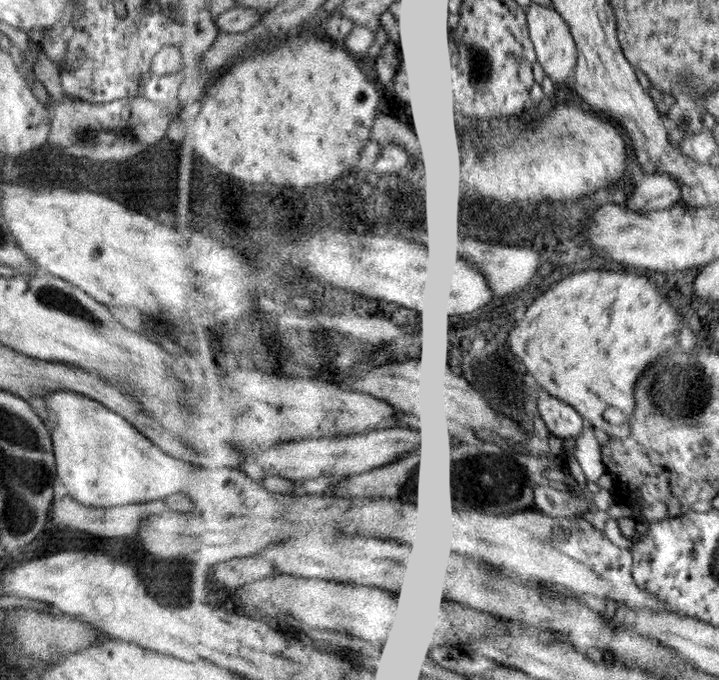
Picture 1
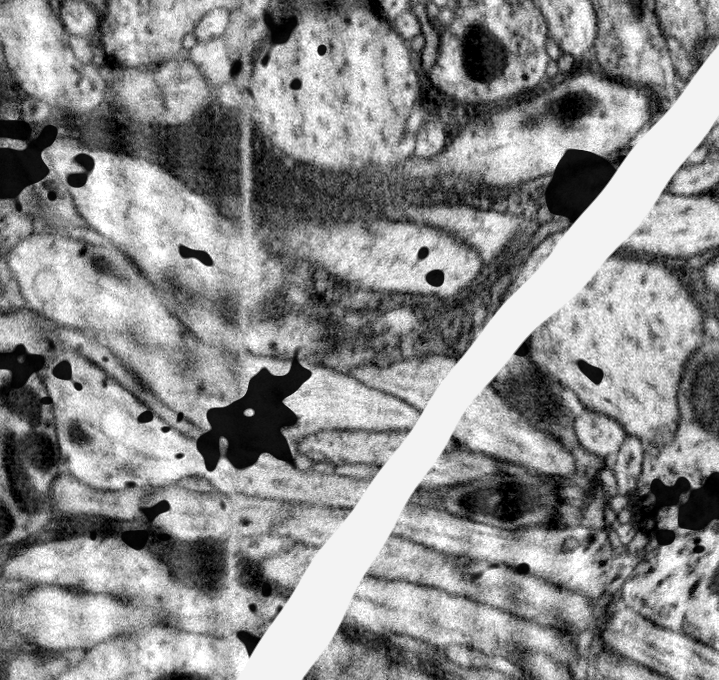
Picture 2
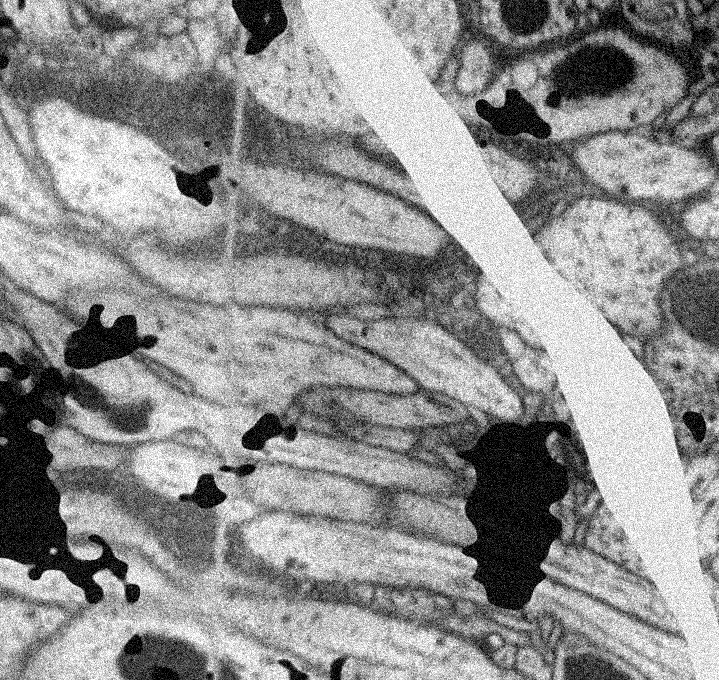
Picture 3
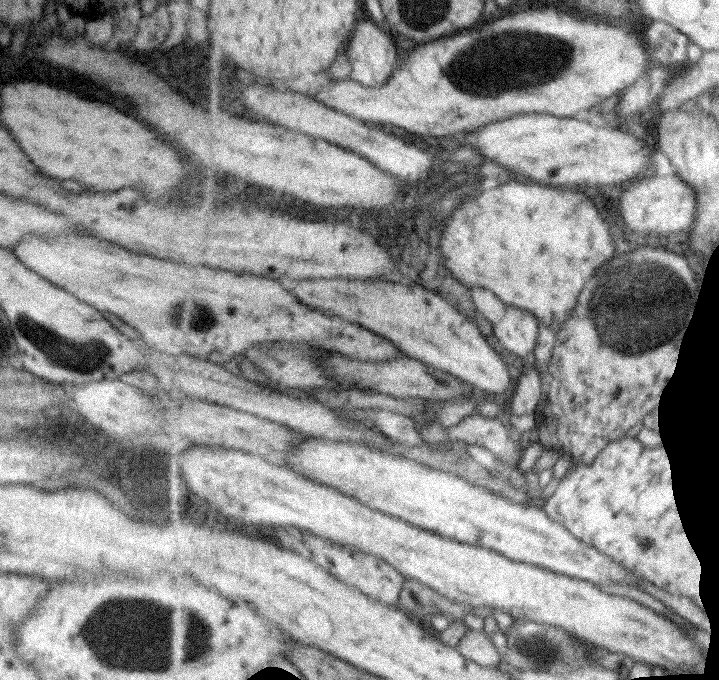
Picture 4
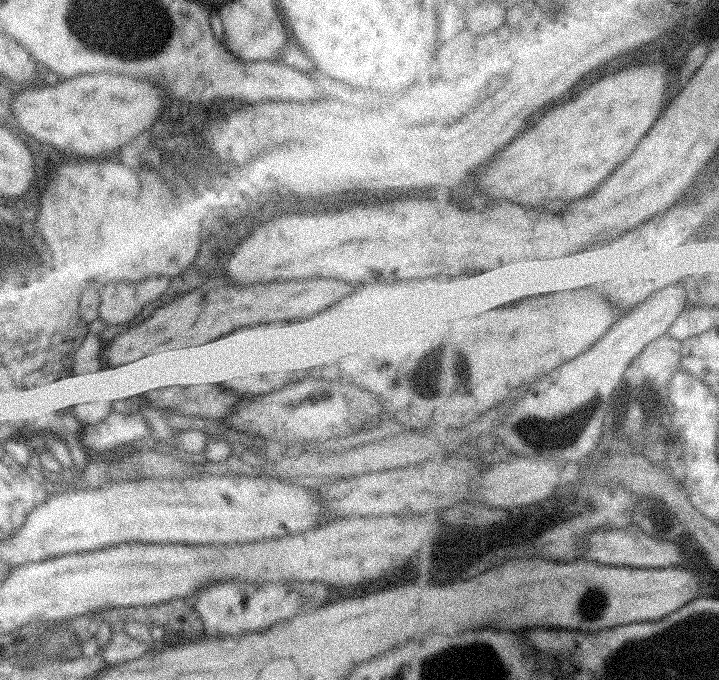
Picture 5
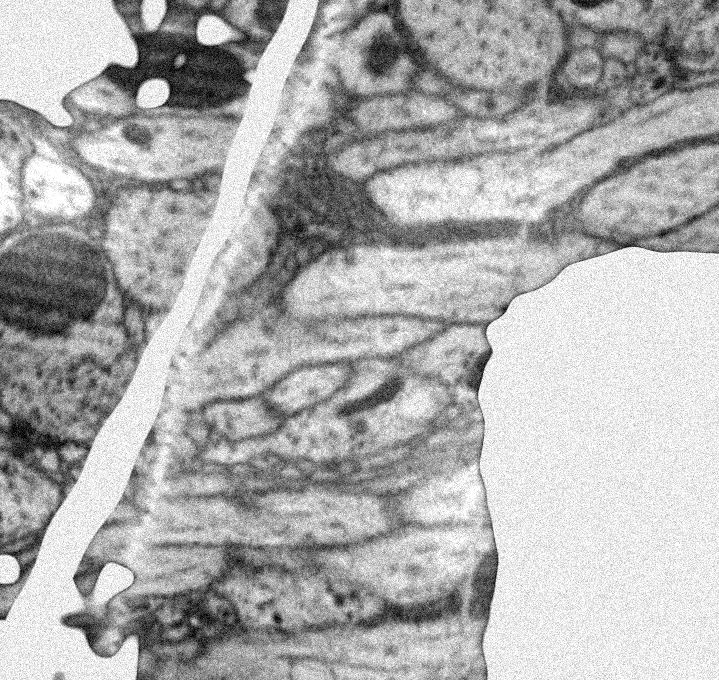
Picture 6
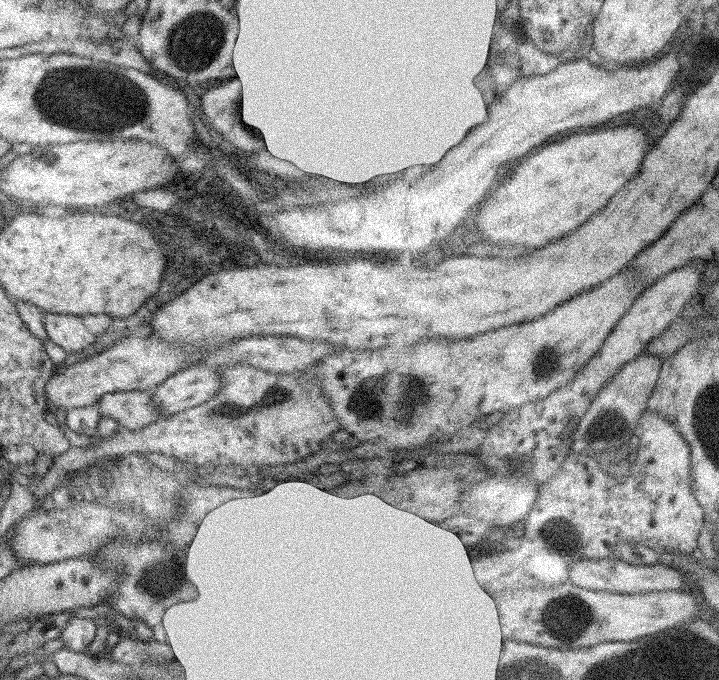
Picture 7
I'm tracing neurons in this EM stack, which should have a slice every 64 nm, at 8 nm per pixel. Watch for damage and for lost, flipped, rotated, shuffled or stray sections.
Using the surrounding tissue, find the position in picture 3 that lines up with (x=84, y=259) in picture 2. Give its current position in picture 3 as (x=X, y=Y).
(x=65, y=241)

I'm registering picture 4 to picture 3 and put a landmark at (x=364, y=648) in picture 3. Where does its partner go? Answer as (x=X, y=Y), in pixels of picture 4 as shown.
(x=317, y=602)

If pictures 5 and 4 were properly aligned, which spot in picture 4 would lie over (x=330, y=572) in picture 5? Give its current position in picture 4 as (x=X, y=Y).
(x=259, y=509)

